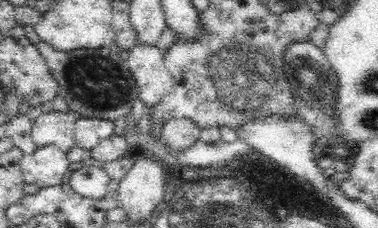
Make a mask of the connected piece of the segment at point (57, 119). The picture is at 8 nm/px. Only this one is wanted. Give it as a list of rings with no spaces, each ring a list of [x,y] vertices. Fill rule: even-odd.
[[[72,111],[42,113],[31,125],[31,136],[36,148],[51,144],[66,153],[73,150],[76,147],[74,128],[79,118],[79,114]]]

